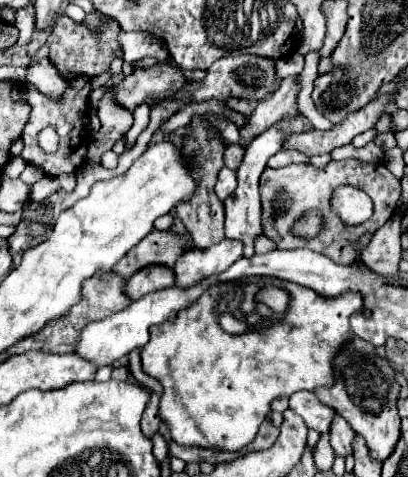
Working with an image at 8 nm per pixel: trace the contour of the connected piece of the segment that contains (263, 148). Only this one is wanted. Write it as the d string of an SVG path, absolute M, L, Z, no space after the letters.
M278 125L270 127L262 135L258 135L248 147L244 161L238 169L238 187L234 195L224 199L226 207L226 237L238 239L244 243L244 253L242 257L252 257L254 255L254 239L262 235L262 223L260 223L260 193L258 193L258 181L262 171L266 169L266 161L280 151L280 141L284 141L284 133L278 129Z

